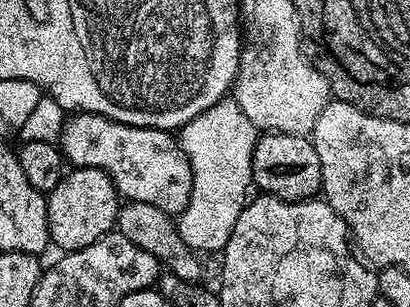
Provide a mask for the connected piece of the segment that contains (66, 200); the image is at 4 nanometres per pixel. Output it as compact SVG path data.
M81 166L72 168L65 173L63 180L46 195L48 200L48 237L53 243L61 246L61 251L71 252L81 250L94 244L104 234L113 233L116 225L116 214L122 205L121 195L116 189L116 184L105 170Z

